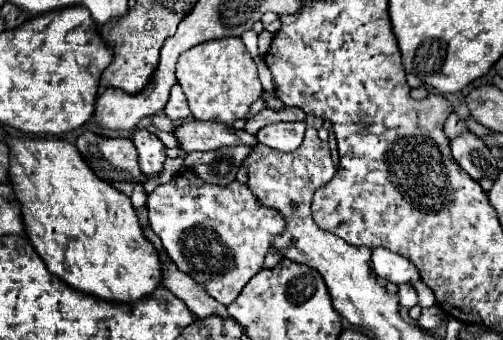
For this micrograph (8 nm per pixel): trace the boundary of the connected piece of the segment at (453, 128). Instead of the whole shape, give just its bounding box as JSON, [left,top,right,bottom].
[444,113,468,141]

